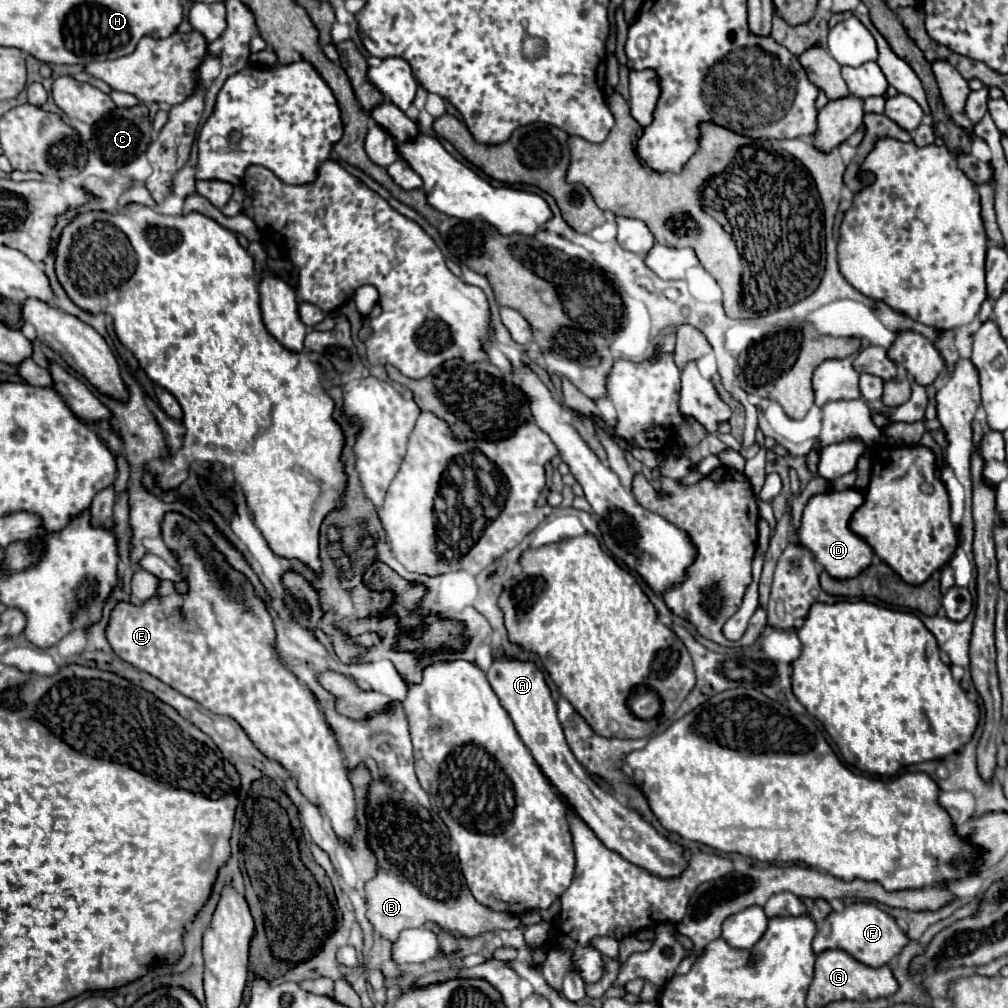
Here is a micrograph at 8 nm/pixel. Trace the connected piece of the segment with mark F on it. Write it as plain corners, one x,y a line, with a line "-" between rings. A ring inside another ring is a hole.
852,903
844,907
844,911
840,913
832,911
820,923
814,943
812,943
812,951
818,955
826,949
842,949
864,965
882,967
890,963
902,951
906,943
908,943
906,933
902,933
896,921
890,915
886,915
882,909
878,909
874,903

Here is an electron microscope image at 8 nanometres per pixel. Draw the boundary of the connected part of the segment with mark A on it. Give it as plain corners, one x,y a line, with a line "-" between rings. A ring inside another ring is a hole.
498,659
492,663
486,673
488,681
498,695
502,707
508,711
520,739
530,749
538,767
550,779
550,783
568,799
574,811
588,823
588,827
598,835
598,839
612,851
620,853
630,863
658,875
658,877
676,877
686,867
686,857
682,851
664,839
650,823
646,823
636,811
620,805
612,793
598,787
598,783
588,775
588,771
574,759
560,721
556,717
556,705
552,701
550,689
544,681
542,671
530,661
512,661

